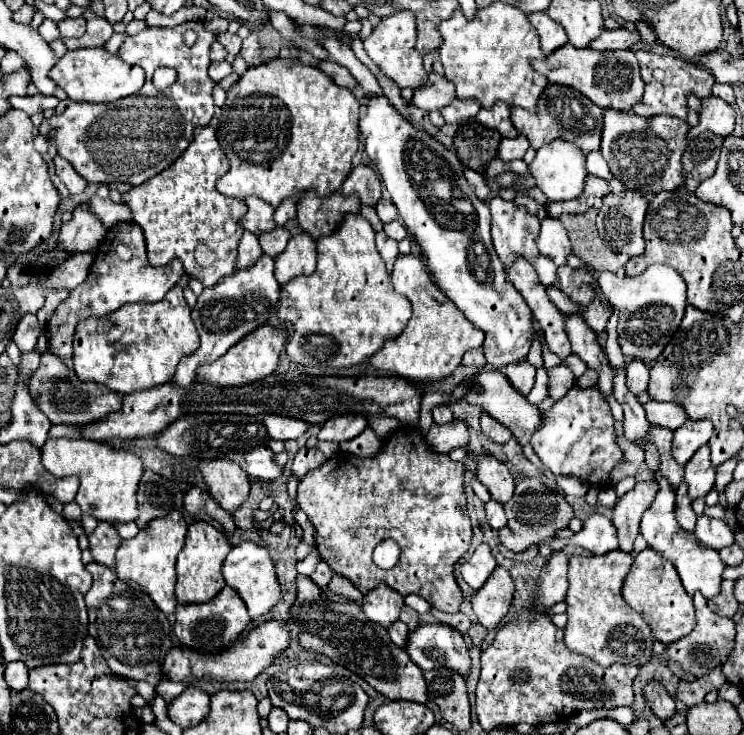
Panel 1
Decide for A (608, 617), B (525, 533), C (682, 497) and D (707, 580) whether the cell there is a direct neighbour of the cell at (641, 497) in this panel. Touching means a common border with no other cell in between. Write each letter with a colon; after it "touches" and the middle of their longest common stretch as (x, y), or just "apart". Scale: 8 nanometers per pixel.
A: touches (625, 552)
B: apart
C: apart
D: touches (649, 506)

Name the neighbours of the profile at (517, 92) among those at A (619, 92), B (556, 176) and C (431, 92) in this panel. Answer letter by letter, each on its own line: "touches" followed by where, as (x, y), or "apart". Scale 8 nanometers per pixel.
A: touches (537, 70)
B: apart
C: touches (453, 84)

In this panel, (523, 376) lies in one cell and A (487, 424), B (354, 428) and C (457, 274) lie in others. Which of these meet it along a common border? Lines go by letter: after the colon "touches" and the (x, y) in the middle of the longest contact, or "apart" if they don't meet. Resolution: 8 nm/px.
A: apart
B: apart
C: touches (512, 362)

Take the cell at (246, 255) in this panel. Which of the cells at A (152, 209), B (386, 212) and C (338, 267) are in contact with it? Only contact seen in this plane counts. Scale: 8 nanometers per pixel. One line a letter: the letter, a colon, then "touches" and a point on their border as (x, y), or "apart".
A: touches (237, 249)
B: apart
C: apart

